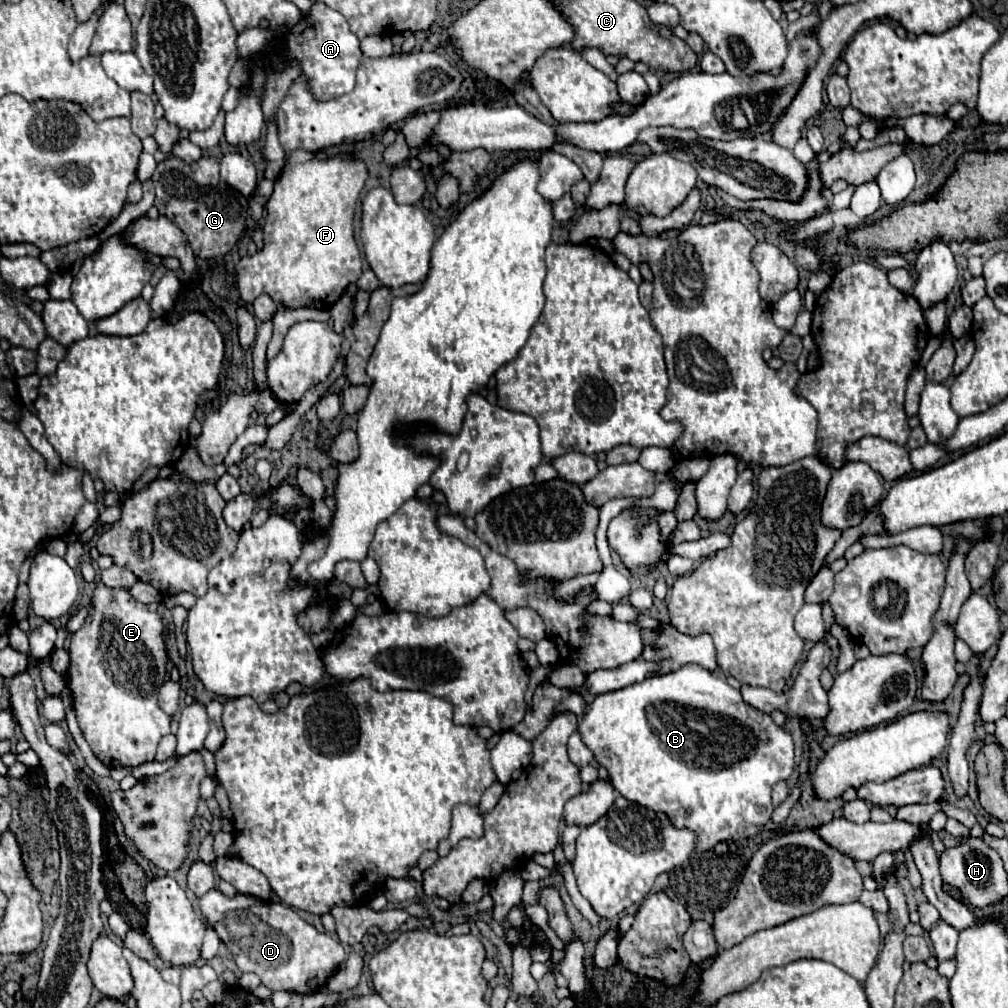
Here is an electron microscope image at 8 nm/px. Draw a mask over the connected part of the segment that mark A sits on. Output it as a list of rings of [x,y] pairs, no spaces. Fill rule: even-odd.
[[[316,2],[314,8],[302,16],[302,20],[284,34],[284,56],[286,58],[296,58],[302,64],[304,76],[310,80],[312,92],[322,98],[330,100],[336,96],[342,96],[354,88],[354,78],[356,78],[356,68],[362,58],[360,52],[360,40],[350,32],[346,18],[328,8],[326,4]]]

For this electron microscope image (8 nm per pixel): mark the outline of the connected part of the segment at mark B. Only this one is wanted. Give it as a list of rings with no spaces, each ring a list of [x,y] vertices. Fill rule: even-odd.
[[[690,664],[676,672],[656,674],[644,682],[598,694],[578,726],[582,742],[608,770],[612,786],[630,802],[636,802],[670,818],[674,828],[690,828],[696,834],[696,850],[712,850],[724,840],[746,840],[770,820],[772,786],[788,780],[796,768],[794,742],[788,730],[746,704],[738,690],[714,672]]]

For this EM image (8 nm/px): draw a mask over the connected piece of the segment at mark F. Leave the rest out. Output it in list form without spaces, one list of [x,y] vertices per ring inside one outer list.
[[[296,150],[288,160],[286,160],[286,166],[280,174],[280,178],[276,180],[276,186],[274,186],[274,192],[266,204],[266,224],[264,224],[264,246],[262,250],[258,250],[256,254],[252,256],[242,256],[238,266],[236,266],[236,282],[238,282],[238,292],[240,292],[240,298],[244,304],[252,304],[260,294],[268,294],[274,302],[276,302],[276,308],[284,308],[284,310],[296,310],[296,308],[304,308],[304,306],[310,306],[310,308],[318,308],[318,310],[330,310],[334,306],[334,302],[340,300],[340,296],[346,292],[348,284],[354,284],[358,282],[362,270],[360,270],[360,252],[358,252],[358,246],[354,242],[354,228],[352,228],[352,218],[354,218],[354,208],[356,208],[356,198],[364,186],[368,178],[368,172],[366,172],[366,166],[362,160],[356,160],[356,158],[350,158],[350,156],[334,156],[330,160],[316,160],[314,154],[310,152],[304,152],[304,150]]]

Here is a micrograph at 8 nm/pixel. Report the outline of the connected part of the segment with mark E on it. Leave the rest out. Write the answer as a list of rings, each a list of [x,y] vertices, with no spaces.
[[[96,582],[96,588],[94,588],[94,594],[92,594],[92,612],[86,616],[82,628],[78,632],[72,634],[72,642],[70,642],[70,692],[72,692],[72,704],[74,704],[74,710],[76,710],[76,720],[78,720],[78,726],[86,738],[86,742],[90,744],[92,752],[96,754],[96,758],[108,766],[110,770],[112,768],[136,768],[144,762],[152,762],[154,756],[156,756],[156,748],[158,748],[158,742],[164,734],[170,734],[170,716],[166,712],[162,712],[158,708],[158,688],[164,684],[166,680],[166,664],[168,664],[168,652],[166,652],[166,644],[164,644],[164,620],[158,612],[152,612],[148,610],[146,604],[138,602],[132,598],[130,590],[126,588],[110,588],[102,582]]]

